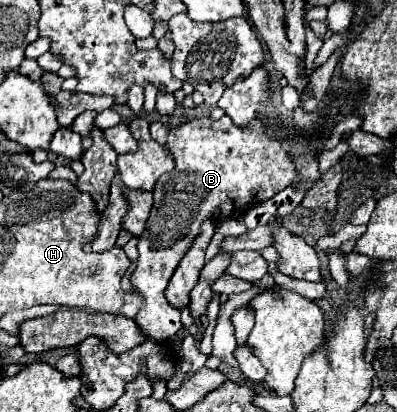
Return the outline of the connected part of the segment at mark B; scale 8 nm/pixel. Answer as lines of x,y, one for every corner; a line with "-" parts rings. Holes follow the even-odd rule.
222,116
220,120
196,118
172,128
166,144
168,152
176,160
176,168
170,174
164,174
154,188
154,206
146,232
140,236
138,244
138,266
130,276
132,286
146,298
146,306
134,320
154,342
166,342
182,328
180,310
168,302
164,290
178,262
200,232
202,222
206,218
220,222
232,214
232,208
236,208
236,216
244,216
250,206
272,198
296,180
292,158
284,154
280,138
264,126
264,120
252,120
248,126
236,126
228,116
-
170,218
174,218
174,224
168,222

